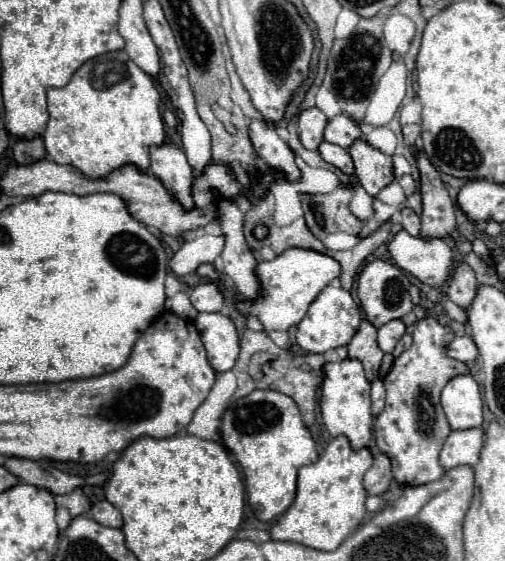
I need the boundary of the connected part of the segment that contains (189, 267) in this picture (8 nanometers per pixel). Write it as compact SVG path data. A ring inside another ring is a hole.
M186 232L182 248L168 262L168 268L180 278L194 272L200 264L214 264L216 256L220 256L224 246L222 234L213 236L192 232Z

